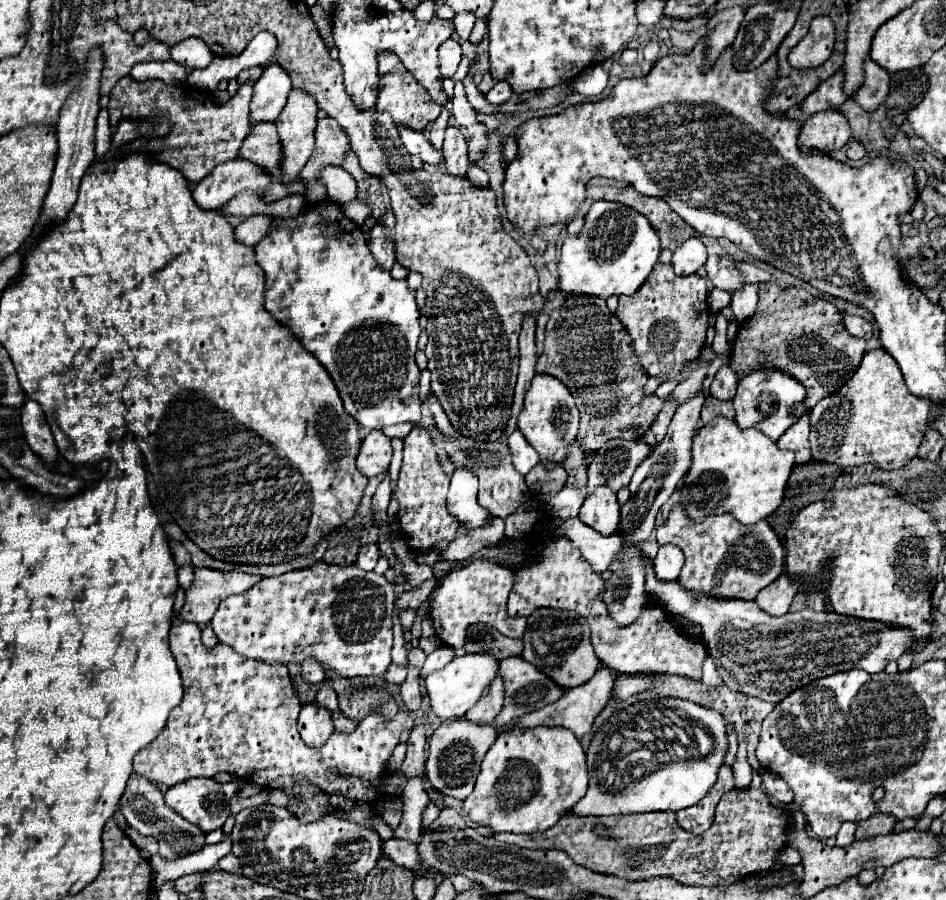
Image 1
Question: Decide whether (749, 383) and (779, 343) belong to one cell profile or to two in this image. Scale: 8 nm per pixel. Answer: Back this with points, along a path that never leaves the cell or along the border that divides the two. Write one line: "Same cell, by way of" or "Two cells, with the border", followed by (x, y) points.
Two cells, with the border (739, 377), (743, 373), (748, 373), (749, 369), (752, 369), (762, 360), (771, 367), (784, 369), (784, 372), (788, 372), (790, 376)

